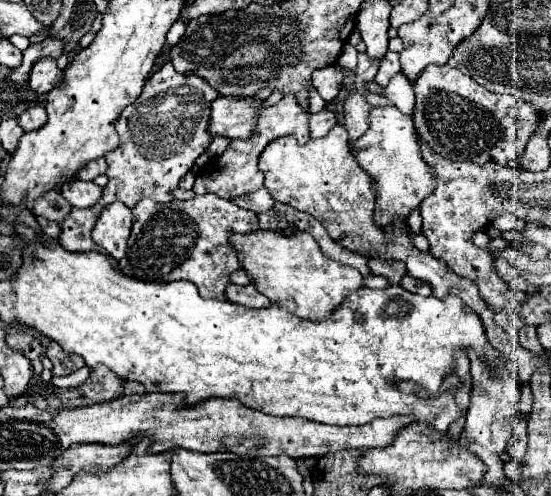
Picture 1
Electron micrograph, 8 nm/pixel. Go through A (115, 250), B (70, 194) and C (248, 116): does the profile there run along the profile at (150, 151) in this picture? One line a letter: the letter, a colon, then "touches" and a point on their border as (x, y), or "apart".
A: touches (97, 218)
B: touches (90, 205)
C: touches (209, 115)

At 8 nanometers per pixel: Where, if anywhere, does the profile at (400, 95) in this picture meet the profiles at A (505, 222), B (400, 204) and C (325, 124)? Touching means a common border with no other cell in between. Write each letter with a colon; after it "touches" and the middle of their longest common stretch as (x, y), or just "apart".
A: apart
B: touches (402, 111)
C: apart

